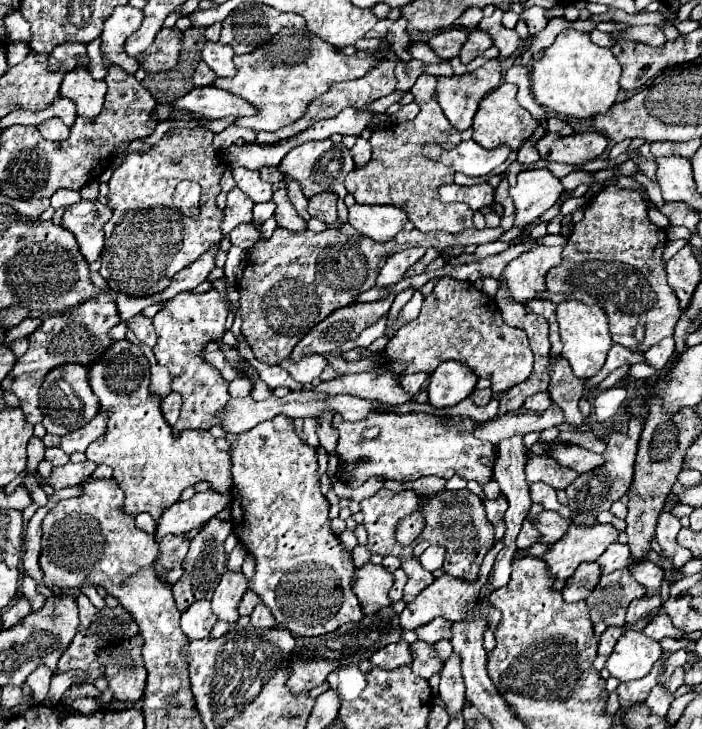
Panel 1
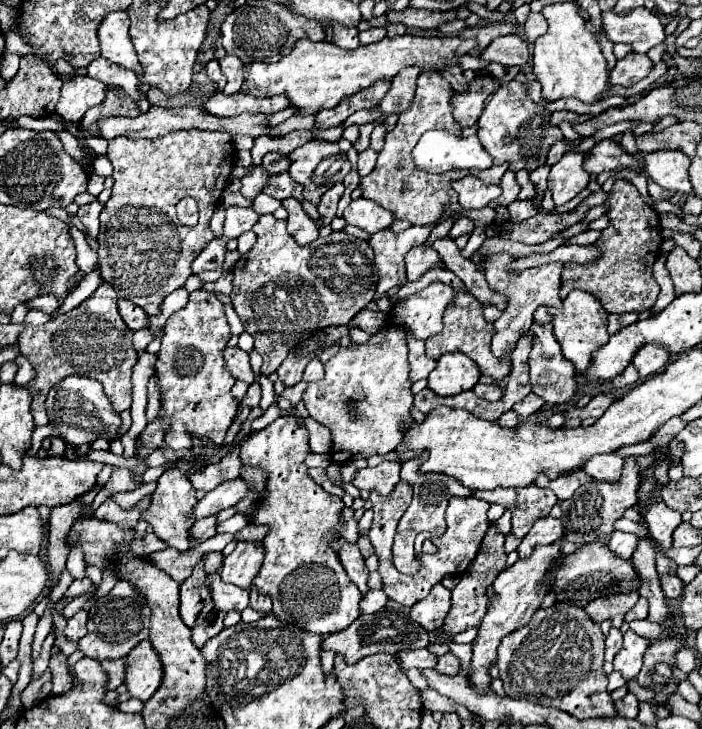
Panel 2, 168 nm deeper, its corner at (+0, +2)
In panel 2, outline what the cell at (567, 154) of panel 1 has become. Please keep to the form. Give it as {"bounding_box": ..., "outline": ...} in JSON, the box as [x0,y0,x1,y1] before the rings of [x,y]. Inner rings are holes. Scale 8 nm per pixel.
{"bounding_box":[585,140,639,174],"outline":[[[601,140],[593,150],[591,150],[593,158],[589,158],[589,162],[585,162],[585,170],[589,170],[591,174],[601,174],[601,172],[621,172],[625,168],[639,172],[639,164],[637,160],[627,154],[619,144],[615,144],[613,140]]]}

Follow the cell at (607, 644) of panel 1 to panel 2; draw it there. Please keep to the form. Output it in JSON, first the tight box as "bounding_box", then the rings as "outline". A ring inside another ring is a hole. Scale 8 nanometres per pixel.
{"bounding_box":[605,628,623,674],"outline":[[[611,628],[609,636],[605,638],[605,674],[611,674],[611,672],[613,672],[613,658],[615,658],[615,654],[619,652],[621,644],[623,644],[623,634],[621,634],[621,630]]]}

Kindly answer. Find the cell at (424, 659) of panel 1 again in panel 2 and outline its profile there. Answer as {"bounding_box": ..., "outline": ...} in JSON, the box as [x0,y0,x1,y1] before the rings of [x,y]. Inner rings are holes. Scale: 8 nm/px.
{"bounding_box":[435,652,461,676],"outline":[[[447,652],[445,656],[439,656],[439,662],[435,666],[435,670],[439,670],[441,674],[449,674],[449,676],[455,676],[461,672],[461,664],[459,664],[459,658],[453,656],[451,652]]]}

